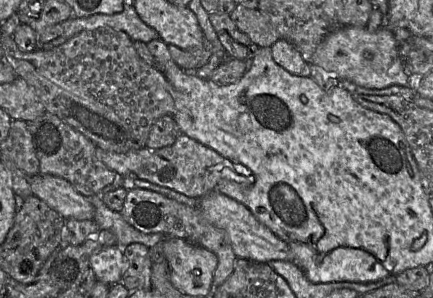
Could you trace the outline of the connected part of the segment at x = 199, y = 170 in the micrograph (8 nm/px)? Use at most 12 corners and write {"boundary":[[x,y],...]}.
{"boundary":[[180,133],[163,148],[96,149],[118,175],[199,199],[240,163]]}

